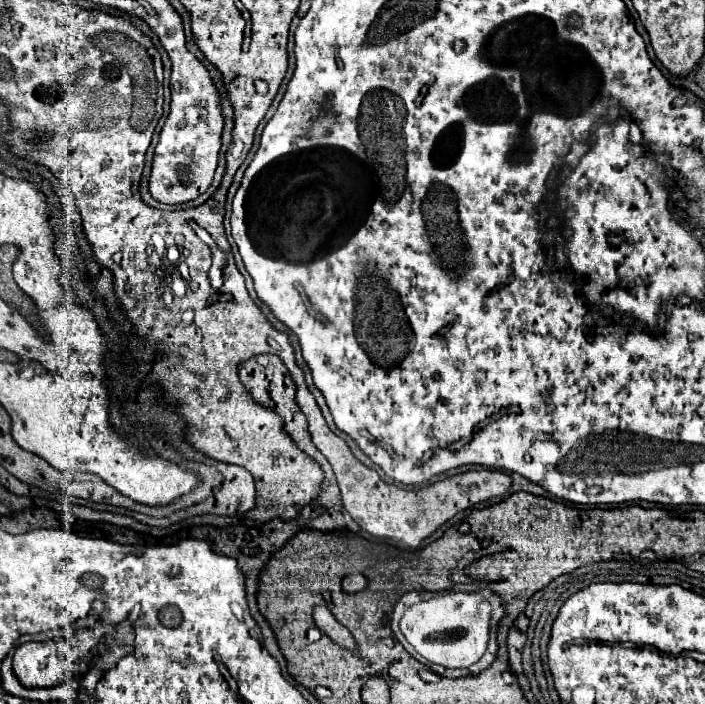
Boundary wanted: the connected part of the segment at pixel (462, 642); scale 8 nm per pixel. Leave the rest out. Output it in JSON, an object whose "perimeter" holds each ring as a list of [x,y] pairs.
{"perimeter":[[[454,591],[408,607],[400,619],[400,631],[426,661],[460,669],[474,665],[486,653],[490,639],[490,617],[492,607],[480,593]]]}

